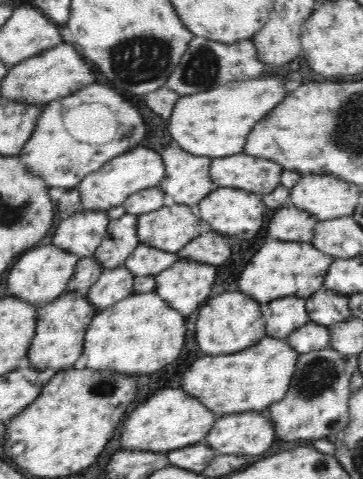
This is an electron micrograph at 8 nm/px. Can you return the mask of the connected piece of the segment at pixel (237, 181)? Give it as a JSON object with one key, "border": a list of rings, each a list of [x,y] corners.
{"border":[[[233,155],[233,157],[223,157],[223,159],[212,159],[210,167],[210,178],[216,187],[237,187],[237,189],[247,189],[251,193],[259,193],[259,199],[263,195],[271,193],[275,187],[281,183],[281,167],[273,161],[263,161],[255,159],[249,155]]]}

